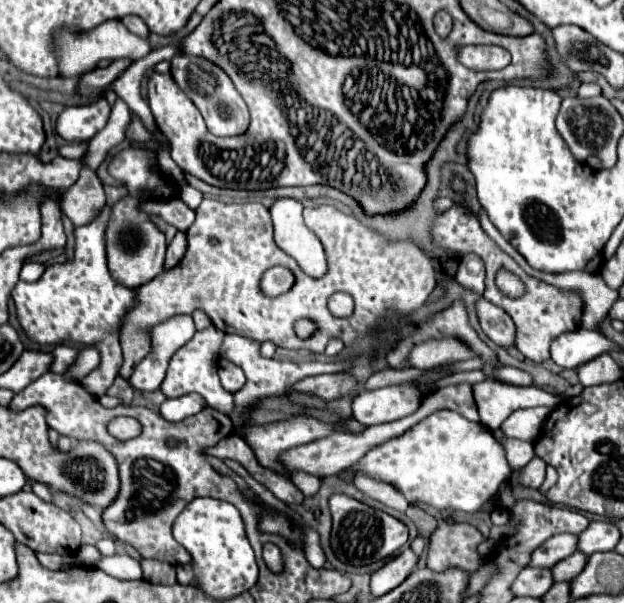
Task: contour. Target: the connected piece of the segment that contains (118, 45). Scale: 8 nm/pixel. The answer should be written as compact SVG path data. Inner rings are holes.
M110 20L106 24L100 24L98 28L94 28L94 32L88 32L84 36L68 30L62 30L56 36L56 56L60 60L62 76L82 76L82 72L94 70L102 58L116 60L122 56L134 56L134 60L138 60L144 58L148 52L150 52L148 38L134 36L130 30L126 30L126 26L122 26L120 20Z

